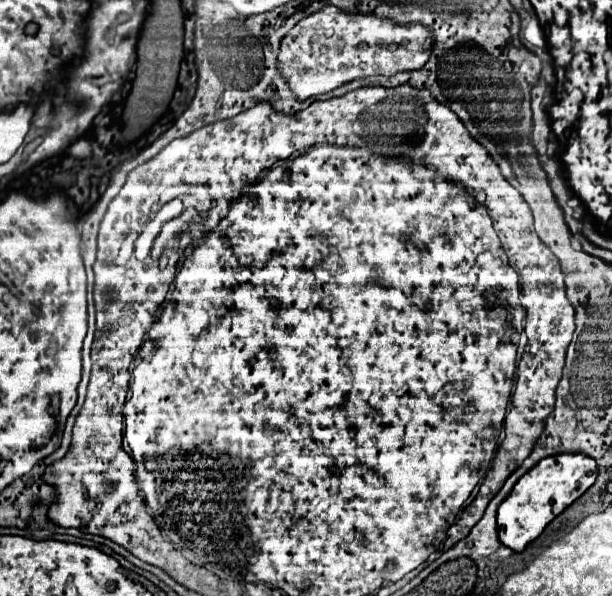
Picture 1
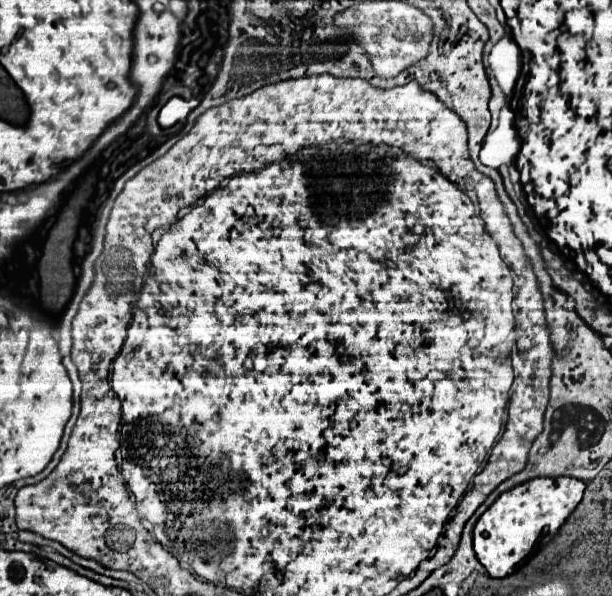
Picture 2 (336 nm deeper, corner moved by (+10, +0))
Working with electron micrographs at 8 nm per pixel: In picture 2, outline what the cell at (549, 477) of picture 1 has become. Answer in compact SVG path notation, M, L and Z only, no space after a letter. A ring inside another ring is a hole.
M540 477L502 493L474 527L474 553L486 567L488 575L494 579L512 575L534 551L538 539L544 535L548 535L548 541L556 537L560 527L582 501L584 489L586 483L572 477Z

